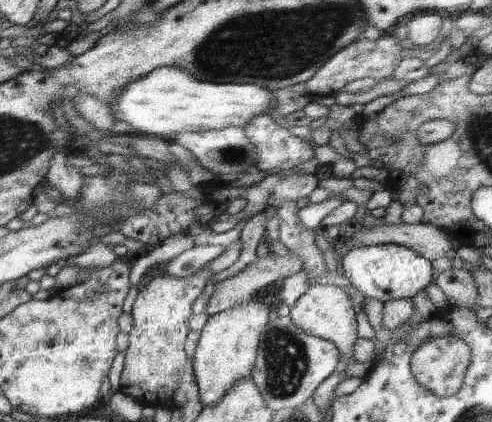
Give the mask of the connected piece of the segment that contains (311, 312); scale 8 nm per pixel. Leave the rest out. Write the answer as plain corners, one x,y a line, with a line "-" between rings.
312,285
305,294
291,308
289,314
295,324
303,328
308,334
323,337
332,341
339,347
339,351
346,359
353,356
353,346
358,340
356,330
356,312
352,306
351,298
346,293
346,286
340,288
338,285

